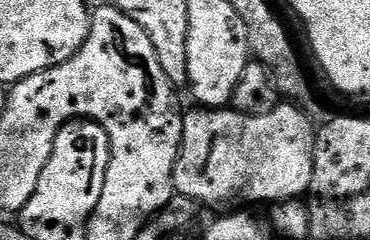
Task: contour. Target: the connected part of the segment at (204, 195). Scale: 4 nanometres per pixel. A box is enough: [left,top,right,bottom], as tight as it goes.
[173,102,315,208]

